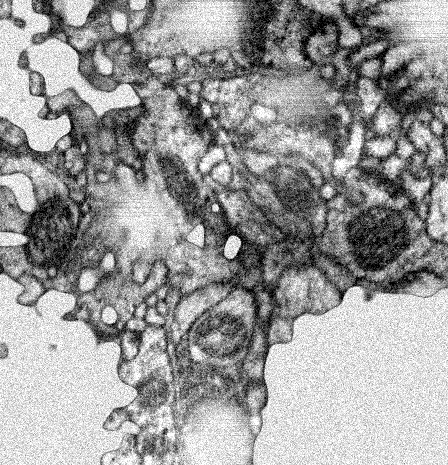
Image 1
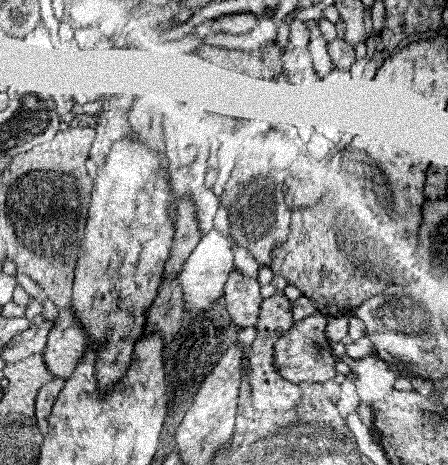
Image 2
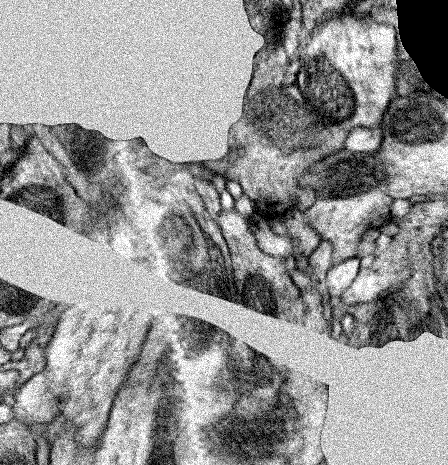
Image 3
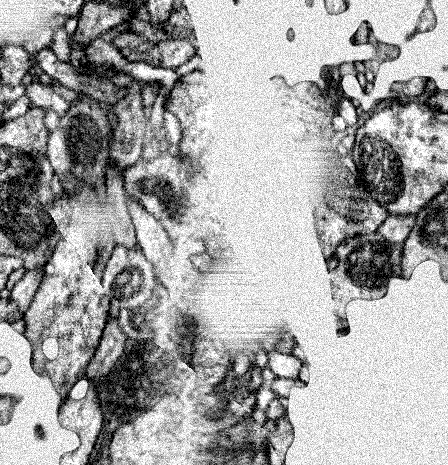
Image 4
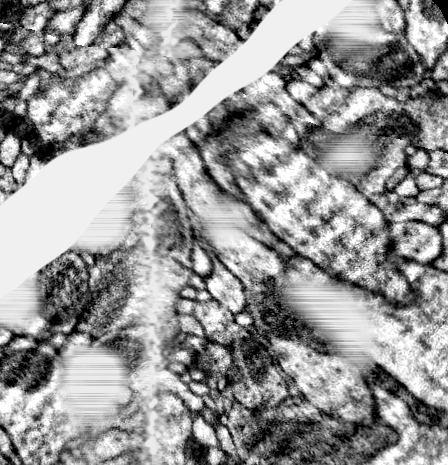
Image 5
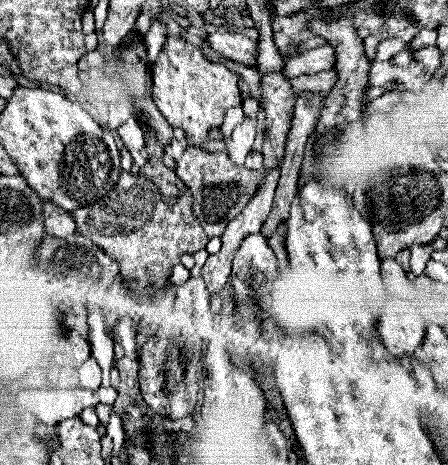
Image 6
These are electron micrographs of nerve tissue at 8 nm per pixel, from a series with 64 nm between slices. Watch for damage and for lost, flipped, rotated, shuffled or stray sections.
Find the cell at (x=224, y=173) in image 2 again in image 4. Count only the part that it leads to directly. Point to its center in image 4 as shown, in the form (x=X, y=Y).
(x=159, y=108)

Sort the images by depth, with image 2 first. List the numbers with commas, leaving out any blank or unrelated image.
2, 5, 6, 4, 3, 1

